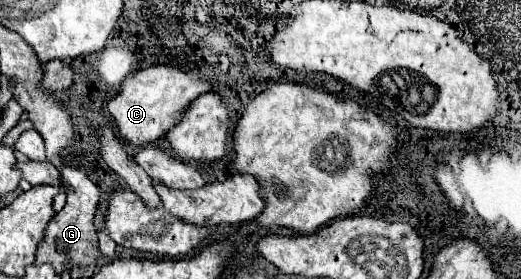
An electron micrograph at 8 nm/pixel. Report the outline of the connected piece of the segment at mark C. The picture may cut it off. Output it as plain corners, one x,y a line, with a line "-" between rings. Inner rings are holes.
156,65
126,77
120,93
110,97
110,101
106,103
106,111
110,119
114,119
120,139
132,145
148,145
162,137
174,123
178,123
182,111
190,105
190,101
206,91
210,91
210,83
200,81
196,73
182,71
178,67

